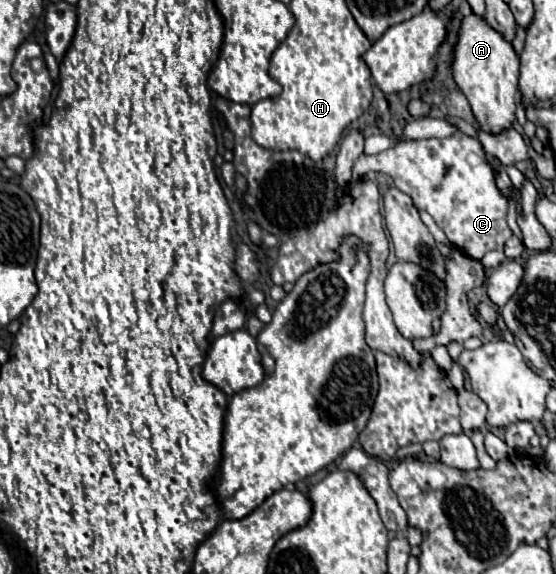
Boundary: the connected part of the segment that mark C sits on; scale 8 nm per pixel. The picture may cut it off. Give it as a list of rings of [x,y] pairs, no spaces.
[[[455,131],[453,135],[445,139],[421,139],[421,141],[399,141],[395,147],[377,153],[377,155],[361,155],[357,163],[353,165],[353,179],[365,177],[369,171],[381,171],[387,173],[395,187],[411,195],[417,209],[425,209],[433,221],[439,225],[439,229],[447,235],[447,239],[465,255],[473,259],[481,259],[487,251],[503,251],[505,241],[513,235],[507,225],[507,199],[499,193],[495,185],[495,171],[485,161],[485,151],[477,139],[467,137],[461,131]]]

